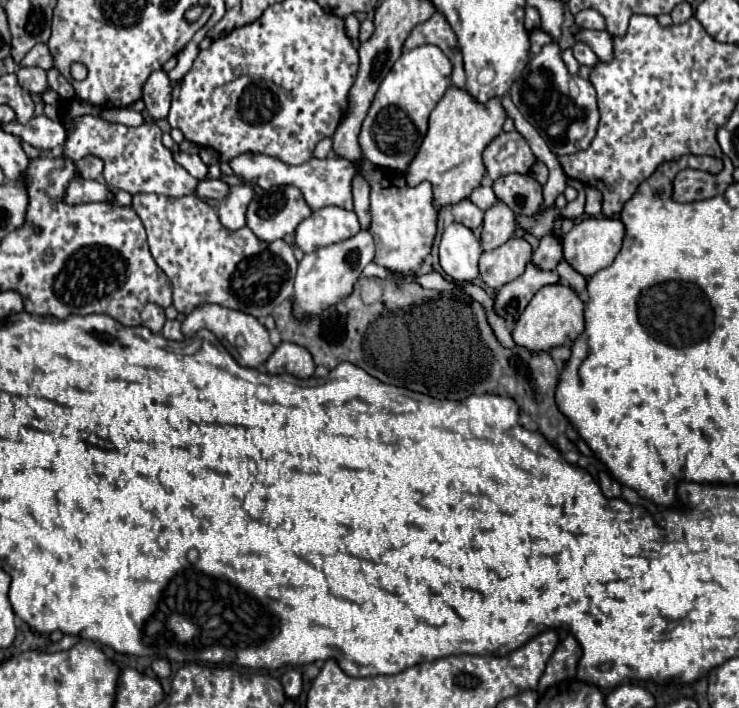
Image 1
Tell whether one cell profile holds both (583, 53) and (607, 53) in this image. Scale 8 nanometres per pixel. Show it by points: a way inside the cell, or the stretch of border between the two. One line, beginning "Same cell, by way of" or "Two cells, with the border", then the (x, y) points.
Two cells, with the border (578, 41), (585, 42), (585, 44), (588, 44), (593, 49), (593, 52), (595, 52), (595, 54), (597, 55), (598, 61)

